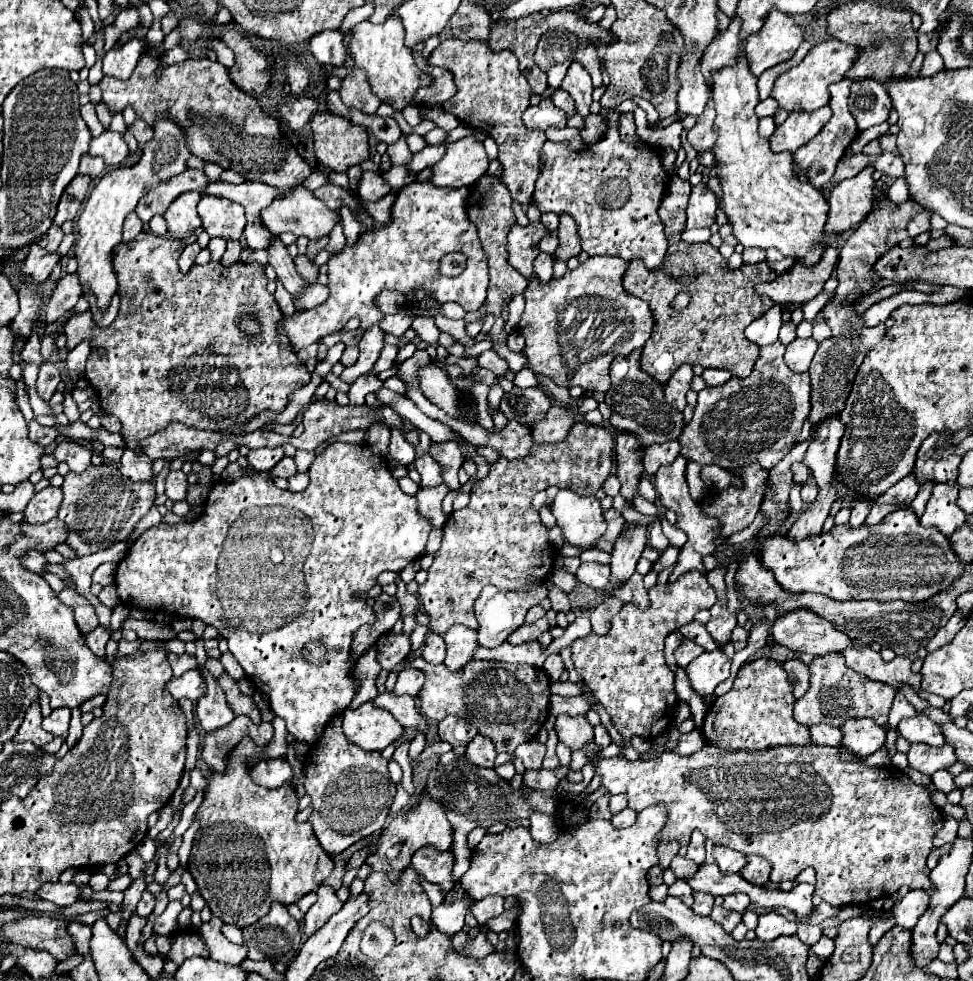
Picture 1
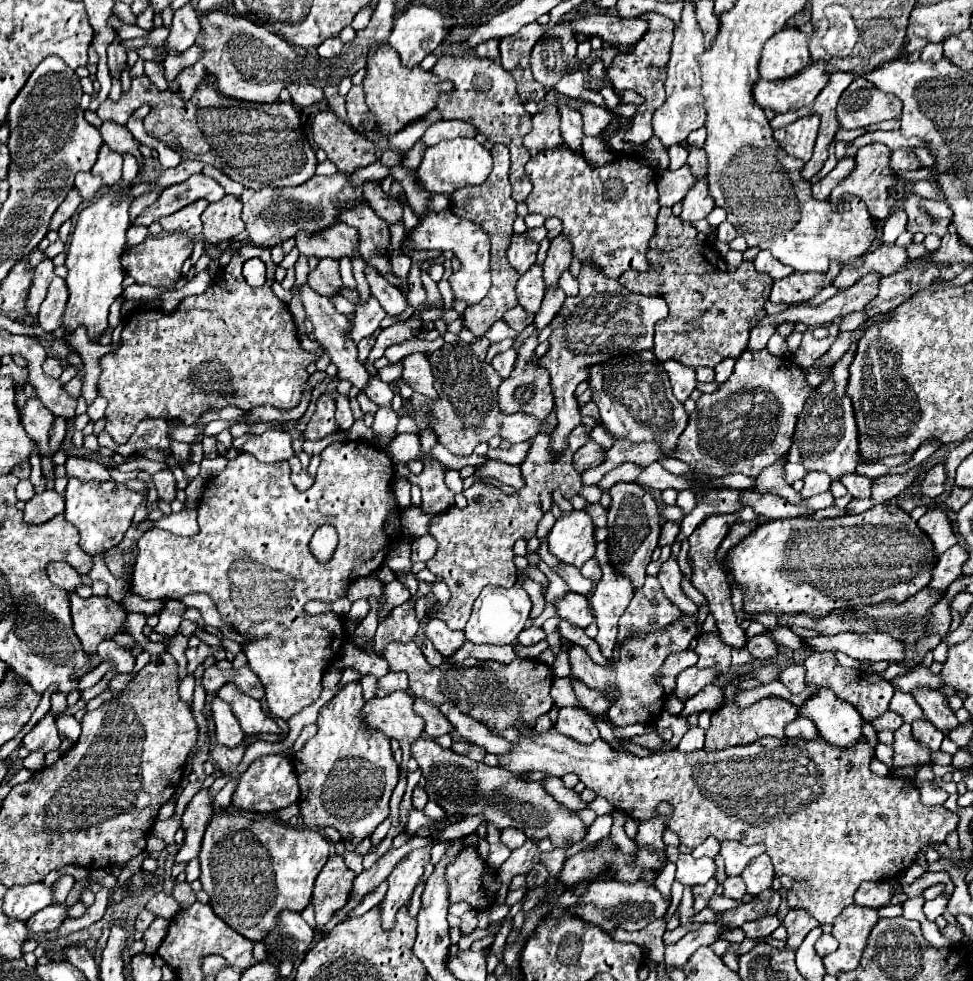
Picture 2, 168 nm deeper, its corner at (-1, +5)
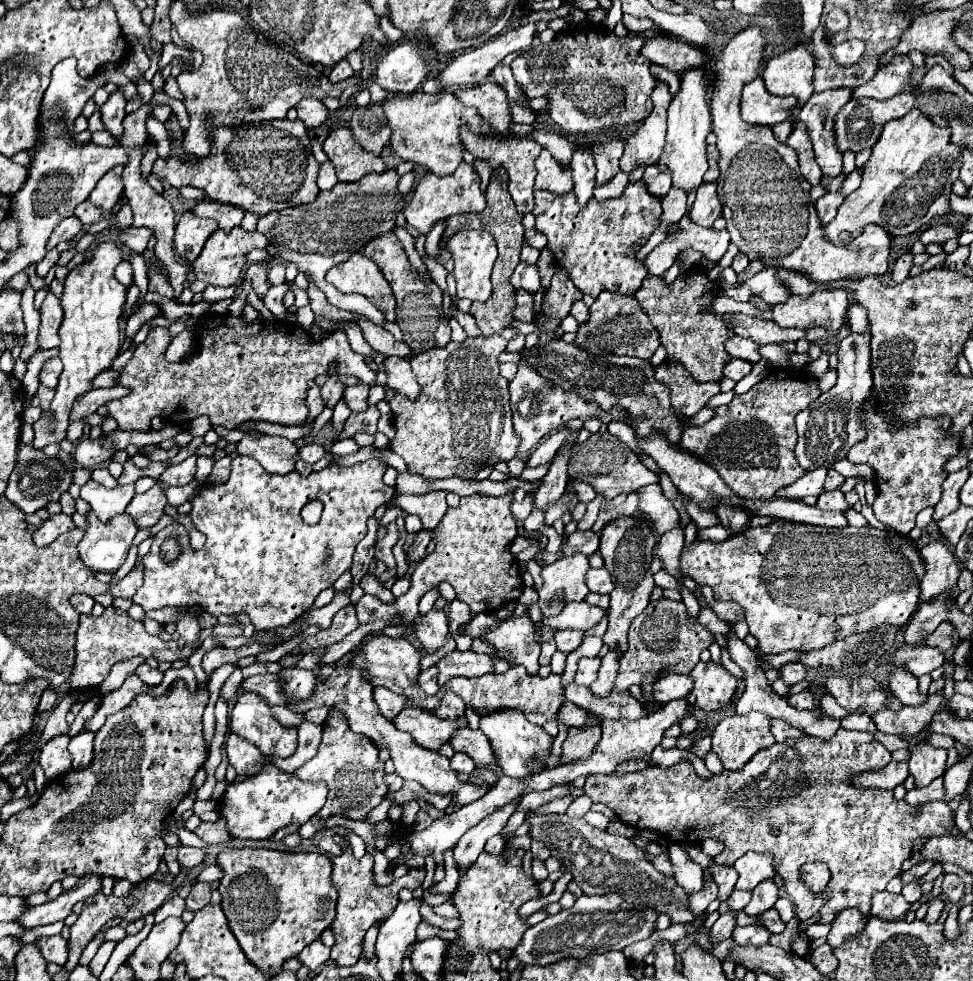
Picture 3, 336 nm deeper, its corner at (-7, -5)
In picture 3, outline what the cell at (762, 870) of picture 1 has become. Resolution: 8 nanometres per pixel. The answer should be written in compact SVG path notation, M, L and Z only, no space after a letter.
M768 878L768 880L760 882L760 884L752 890L752 900L750 900L748 906L744 908L744 912L746 912L748 916L758 916L758 914L762 914L762 910L772 908L776 900L778 900L778 886L776 886L774 878Z

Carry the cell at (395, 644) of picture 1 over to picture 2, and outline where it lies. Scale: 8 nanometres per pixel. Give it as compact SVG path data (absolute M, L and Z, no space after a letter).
M412 598L406 600L406 604L394 608L394 612L378 624L376 636L374 636L374 652L380 656L384 646L390 642L410 642L416 636L420 622L416 618L416 610L412 604Z

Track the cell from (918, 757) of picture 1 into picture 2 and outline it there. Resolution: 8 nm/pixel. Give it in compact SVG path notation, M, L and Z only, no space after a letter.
M902 724L896 732L894 732L894 760L892 766L894 768L902 768L902 766L912 766L912 764L924 764L930 760L930 750L922 748L914 738L912 738L912 730L910 724Z

